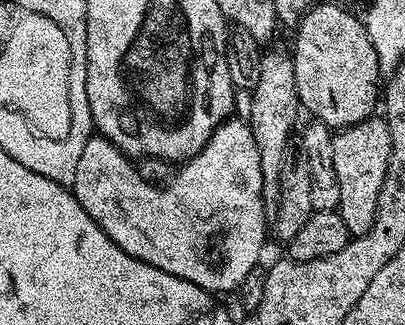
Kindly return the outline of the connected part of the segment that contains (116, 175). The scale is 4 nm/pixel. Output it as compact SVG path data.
M231 117L225 119L212 133L210 140L200 149L200 153L196 153L190 159L185 160L179 167L182 168L175 173L174 180L172 180L172 175L169 181L163 182L161 185L144 181L144 177L140 177L137 166L132 162L131 156L125 155L116 144L105 139L103 135L95 133L84 145L84 153L80 153L80 161L76 161L76 177L72 190L76 201L80 201L84 213L88 213L88 217L92 217L92 221L96 221L96 225L100 225L100 229L104 229L104 233L108 233L111 241L120 249L124 249L124 253L128 253L148 265L164 269L164 273L172 273L184 281L192 281L192 285L196 285L205 291L211 293L219 293L218 291L222 291L221 293L237 292L241 288L244 277L248 277L248 273L252 273L252 269L259 266L260 260L258 258L262 255L262 246L266 243L266 235L268 239L268 219L266 223L268 208L266 202L262 200L260 153L256 150L256 137L252 137L249 122L245 118Z

